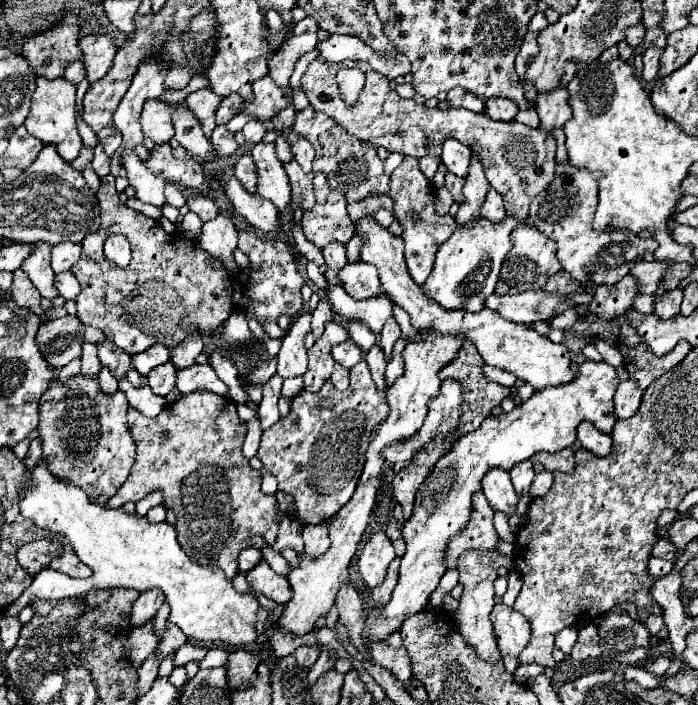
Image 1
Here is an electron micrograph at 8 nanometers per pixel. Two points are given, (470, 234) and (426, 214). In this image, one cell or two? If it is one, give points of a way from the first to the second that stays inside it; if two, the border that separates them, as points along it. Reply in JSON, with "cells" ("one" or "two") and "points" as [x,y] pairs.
{"cells":"two","points":[[422,287],[432,272],[438,249],[444,244],[444,241],[447,241],[453,235],[457,227]]}

